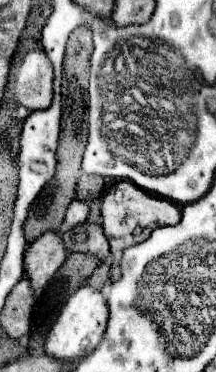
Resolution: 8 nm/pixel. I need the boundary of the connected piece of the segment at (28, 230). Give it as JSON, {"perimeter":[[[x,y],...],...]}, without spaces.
{"perimeter":[[[78,27],[72,31],[66,53],[64,53],[64,75],[62,75],[62,131],[58,145],[58,167],[54,179],[44,187],[38,199],[32,203],[28,219],[24,221],[24,237],[28,243],[38,239],[46,231],[58,231],[66,207],[74,199],[76,177],[80,171],[82,151],[88,137],[88,77],[90,77],[90,55],[92,55],[92,31],[88,27]]]}

